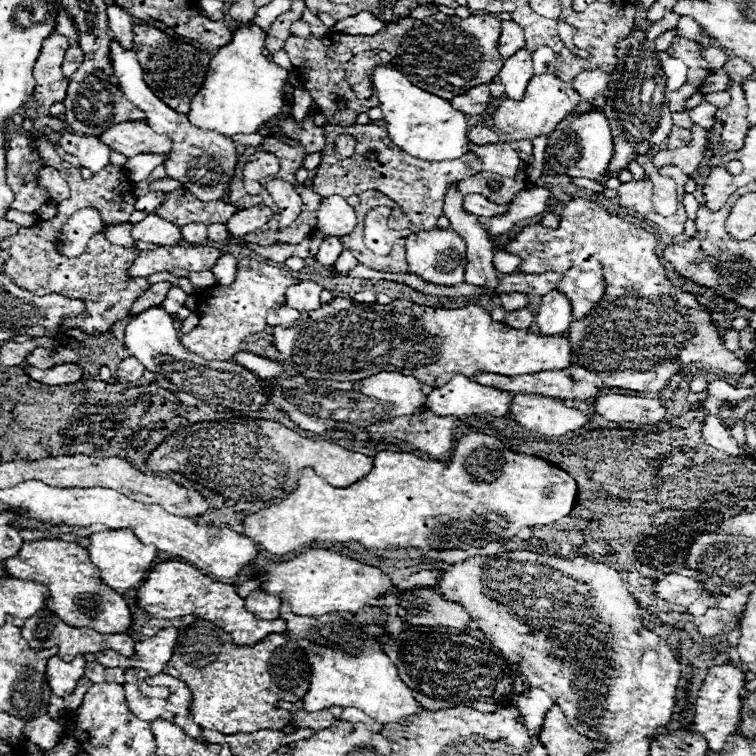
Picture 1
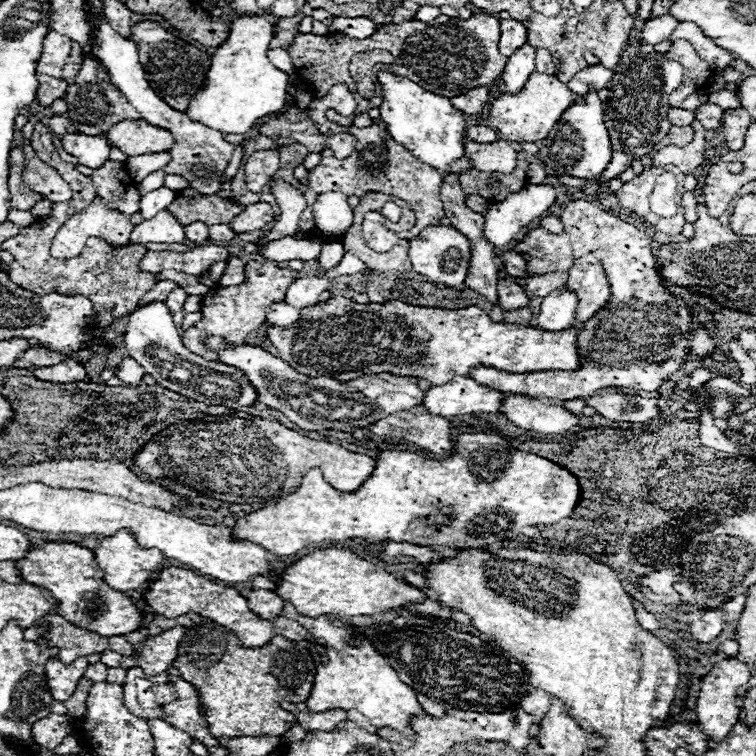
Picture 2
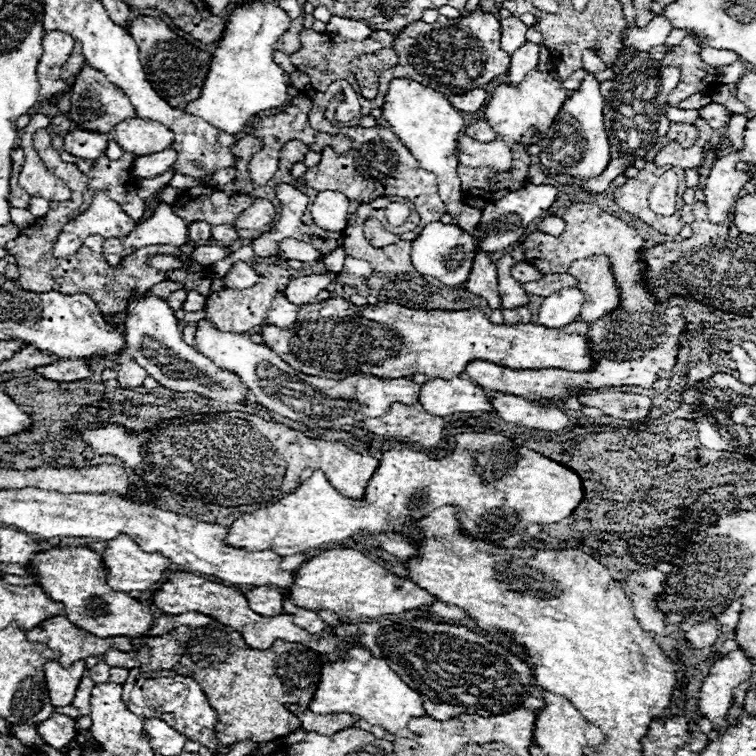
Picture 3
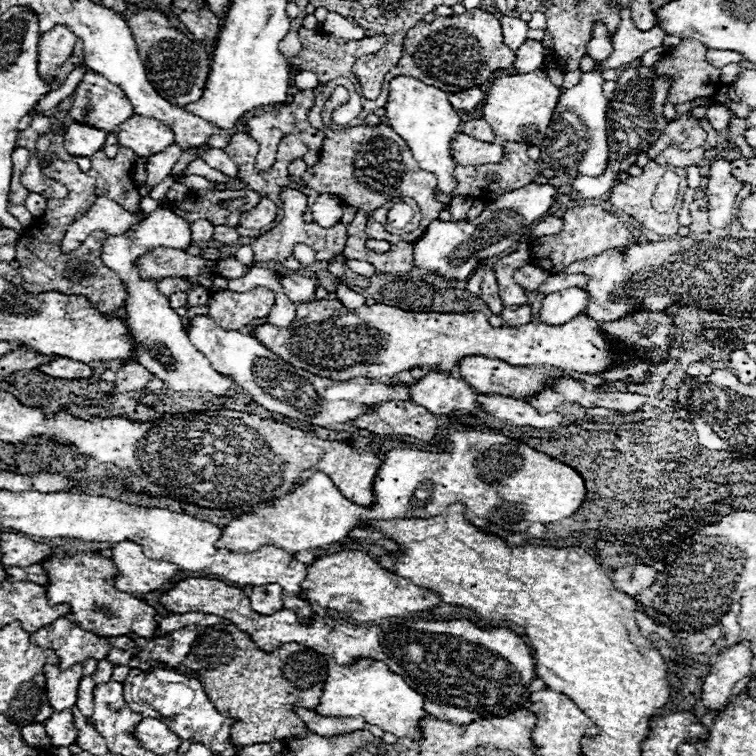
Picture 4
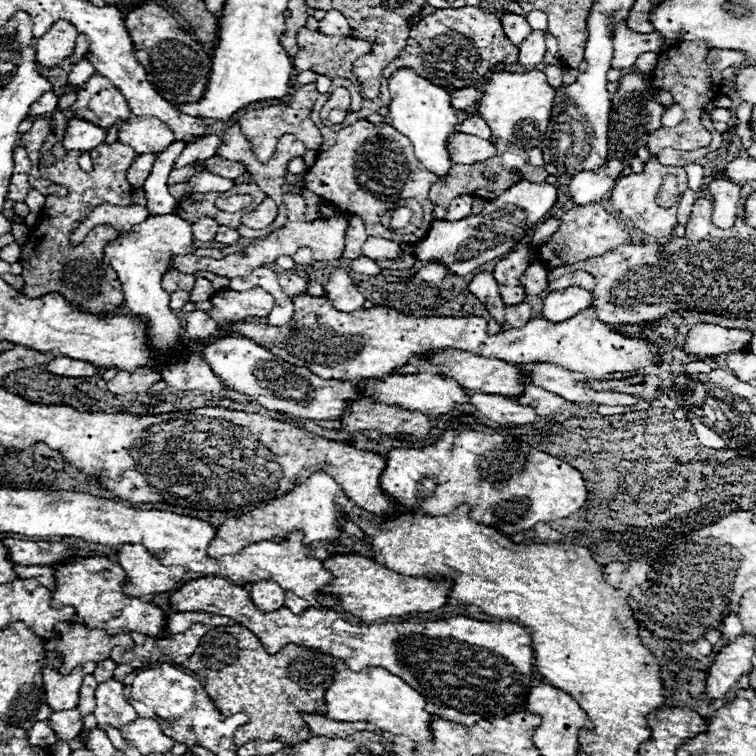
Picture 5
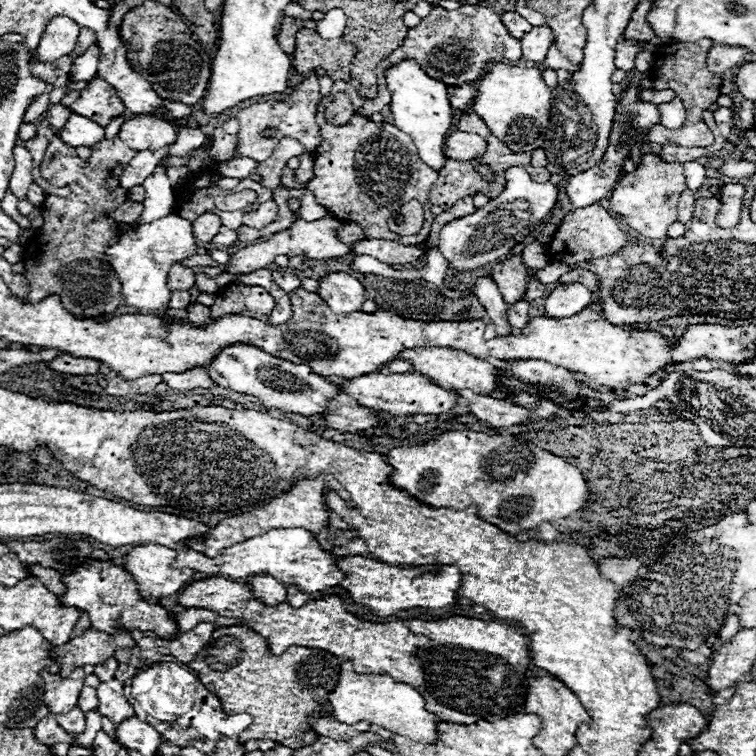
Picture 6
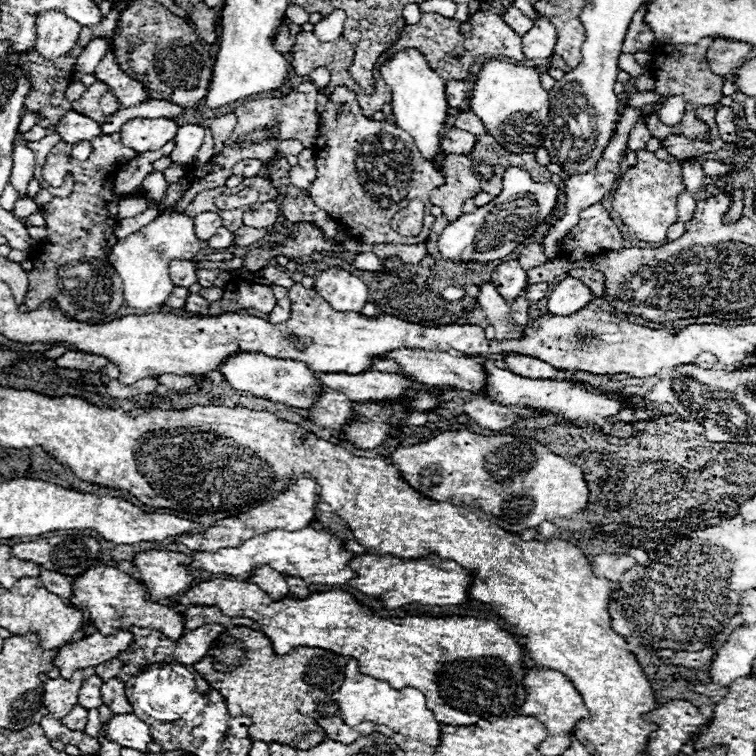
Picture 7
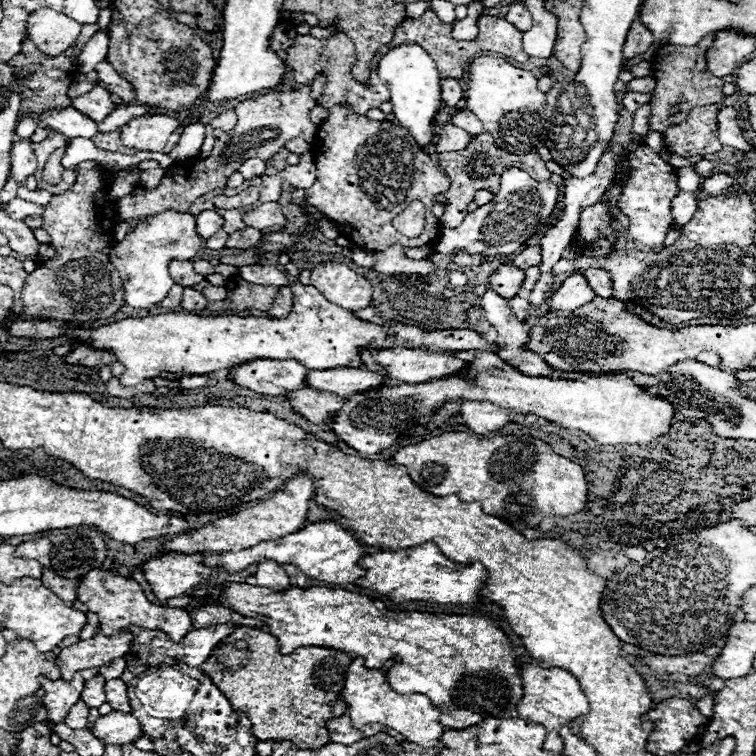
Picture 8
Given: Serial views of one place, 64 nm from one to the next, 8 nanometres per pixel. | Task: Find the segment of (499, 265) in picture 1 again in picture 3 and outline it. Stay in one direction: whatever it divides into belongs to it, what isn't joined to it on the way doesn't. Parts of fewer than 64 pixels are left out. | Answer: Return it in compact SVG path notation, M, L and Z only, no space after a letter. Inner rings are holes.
M514 264L512 266L512 276L516 278L516 280L520 280L520 282L532 282L532 280L538 280L542 274L534 268L534 266L530 266L530 264Z

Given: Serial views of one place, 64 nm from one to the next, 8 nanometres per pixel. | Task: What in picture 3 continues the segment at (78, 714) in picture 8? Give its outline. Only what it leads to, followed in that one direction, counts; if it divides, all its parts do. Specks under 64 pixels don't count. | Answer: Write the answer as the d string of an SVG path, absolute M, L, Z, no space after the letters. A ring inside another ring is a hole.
M56 712L52 714L52 718L40 722L40 726L36 726L36 730L38 730L40 738L52 748L62 748L76 736L74 718L56 714Z

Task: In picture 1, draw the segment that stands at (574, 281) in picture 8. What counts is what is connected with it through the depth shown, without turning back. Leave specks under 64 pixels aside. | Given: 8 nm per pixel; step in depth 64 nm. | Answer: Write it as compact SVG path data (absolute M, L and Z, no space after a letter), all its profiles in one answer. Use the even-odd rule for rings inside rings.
M558 290L544 294L536 316L538 332L544 336L562 336L568 330L570 322L572 322L570 300Z

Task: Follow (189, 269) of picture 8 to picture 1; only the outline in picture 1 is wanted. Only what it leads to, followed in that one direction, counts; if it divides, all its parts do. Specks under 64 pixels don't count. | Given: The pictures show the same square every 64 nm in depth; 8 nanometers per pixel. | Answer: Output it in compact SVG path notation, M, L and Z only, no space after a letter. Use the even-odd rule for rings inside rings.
M158 282L158 284L150 286L150 288L132 304L130 316L134 318L136 314L142 314L144 310L148 310L148 308L152 308L152 306L158 306L158 304L164 300L164 296L166 296L166 292L168 292L170 288L172 288L172 286L170 286L168 282Z

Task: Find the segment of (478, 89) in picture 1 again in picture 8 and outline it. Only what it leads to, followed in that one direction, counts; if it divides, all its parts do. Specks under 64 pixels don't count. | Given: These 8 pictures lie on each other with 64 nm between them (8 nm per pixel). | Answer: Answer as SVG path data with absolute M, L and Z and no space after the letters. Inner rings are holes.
M452 78L442 80L442 100L446 106L454 108L462 96L464 96L464 90L456 80L452 80Z

